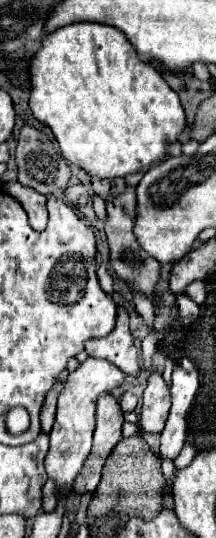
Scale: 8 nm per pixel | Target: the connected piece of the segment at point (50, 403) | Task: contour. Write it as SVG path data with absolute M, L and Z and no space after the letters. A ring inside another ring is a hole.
M56 382L54 388L48 392L46 400L44 400L44 406L42 406L42 414L40 414L40 420L42 420L42 430L44 432L50 432L52 430L52 424L54 424L54 416L56 416L56 400L60 396L64 388L64 382Z

